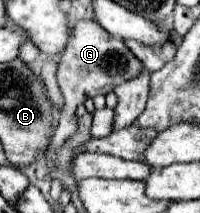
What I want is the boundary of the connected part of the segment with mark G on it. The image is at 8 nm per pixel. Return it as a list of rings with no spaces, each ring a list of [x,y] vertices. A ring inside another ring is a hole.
[[[78,20],[74,24],[72,36],[68,38],[66,48],[58,58],[58,86],[66,100],[66,110],[60,115],[59,123],[51,140],[51,156],[53,156],[77,130],[76,106],[86,98],[94,98],[96,94],[108,94],[124,80],[136,76],[142,64],[124,44],[124,40],[110,36],[100,24],[94,20]]]

